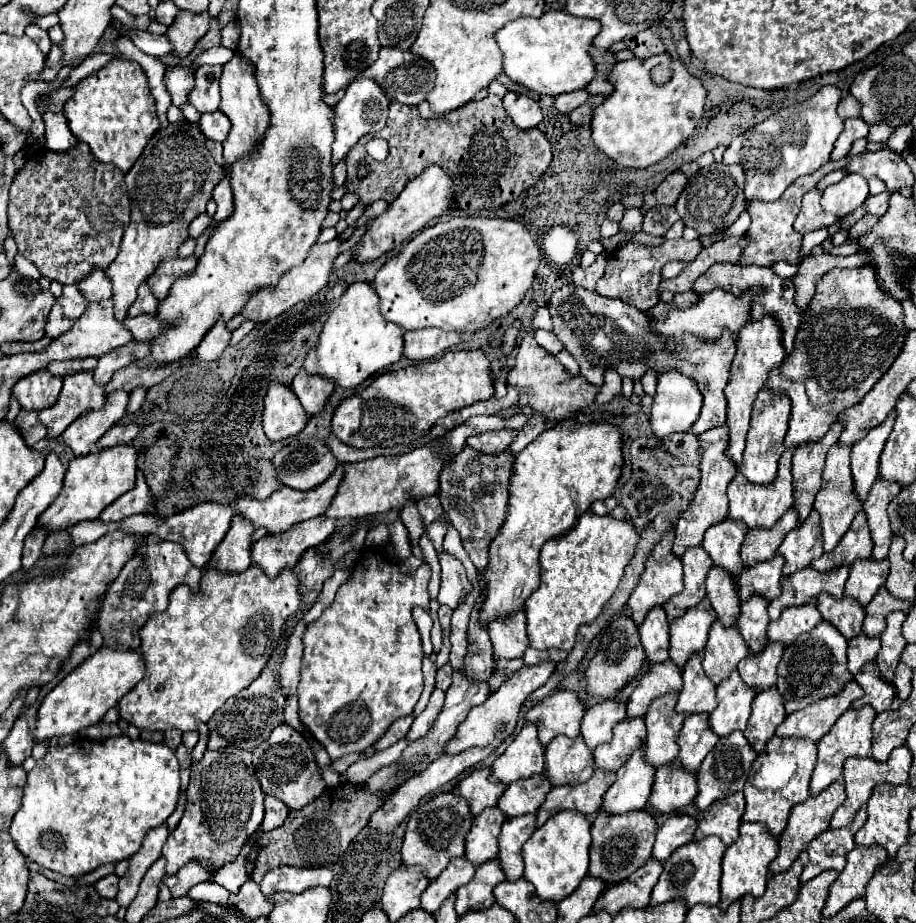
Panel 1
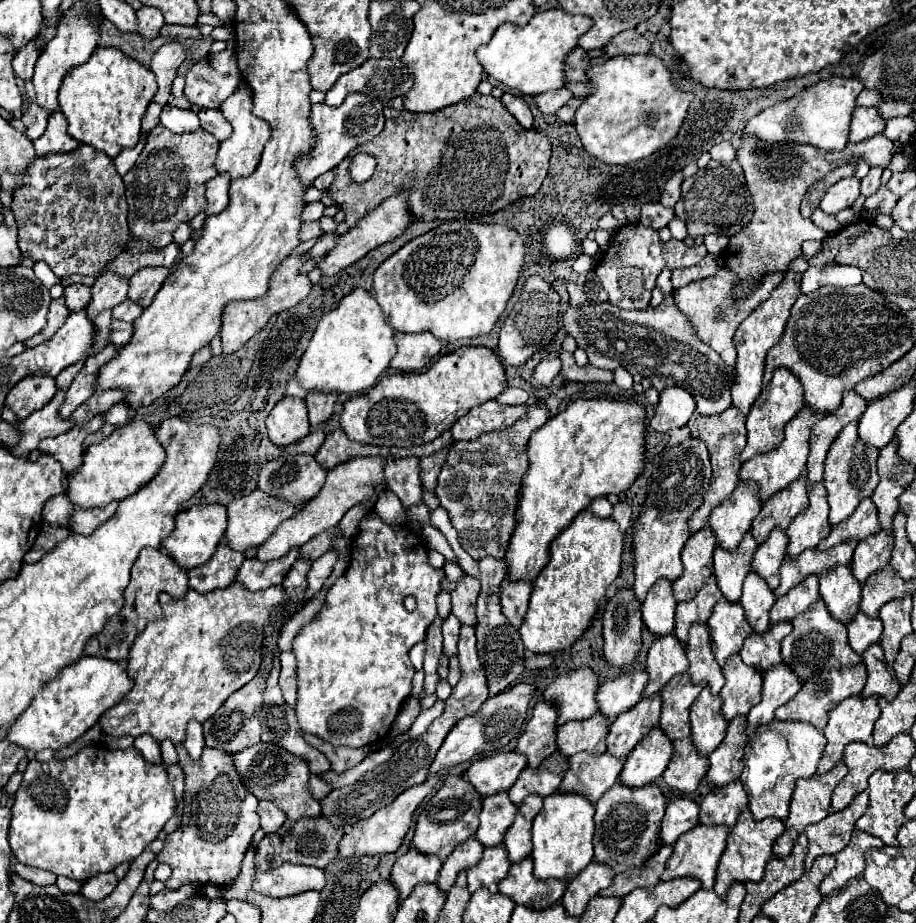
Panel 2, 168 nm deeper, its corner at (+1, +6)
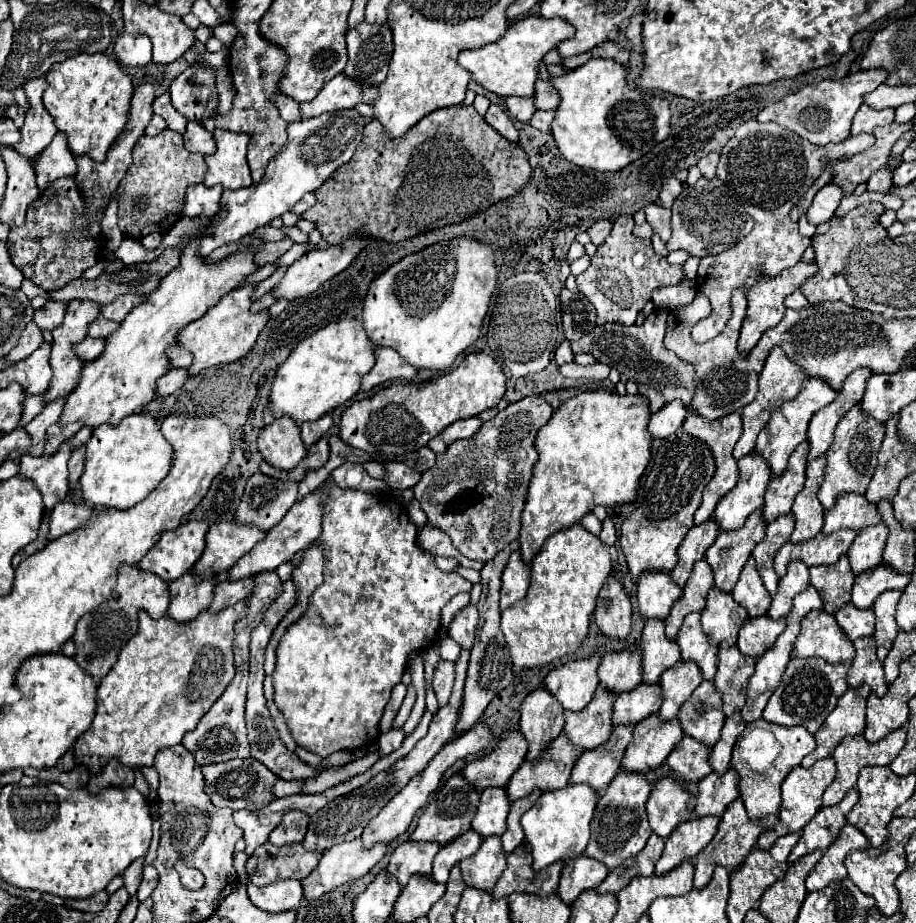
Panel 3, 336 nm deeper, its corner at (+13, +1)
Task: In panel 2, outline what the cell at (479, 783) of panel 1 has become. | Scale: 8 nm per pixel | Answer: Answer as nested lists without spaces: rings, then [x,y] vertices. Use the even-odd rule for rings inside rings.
[[[515,752],[495,754],[473,762],[467,770],[467,780],[485,798],[499,792],[507,792],[515,784],[519,772],[525,766],[527,766],[527,760],[521,754],[515,754]]]

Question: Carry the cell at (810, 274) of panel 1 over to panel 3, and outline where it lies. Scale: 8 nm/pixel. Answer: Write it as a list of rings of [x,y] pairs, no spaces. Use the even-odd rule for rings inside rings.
[[[799,261],[795,267],[789,267],[785,271],[781,271],[779,275],[773,275],[773,277],[765,277],[765,279],[759,279],[751,285],[751,289],[747,291],[747,317],[743,321],[743,327],[741,327],[741,337],[739,337],[739,351],[743,355],[747,355],[755,345],[757,341],[761,339],[761,335],[769,329],[769,327],[775,327],[781,319],[783,319],[783,311],[785,311],[785,297],[789,297],[793,291],[797,291],[807,279],[815,277],[815,273],[819,273],[819,267],[815,261],[807,263],[807,261]]]

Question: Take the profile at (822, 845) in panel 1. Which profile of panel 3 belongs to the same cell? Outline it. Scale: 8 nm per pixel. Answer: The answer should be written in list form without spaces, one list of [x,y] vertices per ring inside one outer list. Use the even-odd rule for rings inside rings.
[[[853,787],[841,803],[831,805],[831,807],[821,807],[817,811],[817,815],[801,829],[801,839],[799,843],[793,847],[787,863],[791,865],[793,861],[797,861],[799,857],[815,851],[815,849],[827,849],[827,845],[839,835],[839,829],[843,823],[847,823],[845,815],[851,811],[851,807],[857,803],[857,789]]]

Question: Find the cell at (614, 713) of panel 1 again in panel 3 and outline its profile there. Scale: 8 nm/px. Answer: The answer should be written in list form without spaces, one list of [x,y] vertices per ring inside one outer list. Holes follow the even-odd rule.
[[[623,649],[605,653],[599,663],[597,675],[601,679],[601,685],[613,693],[633,691],[643,681],[641,651]]]

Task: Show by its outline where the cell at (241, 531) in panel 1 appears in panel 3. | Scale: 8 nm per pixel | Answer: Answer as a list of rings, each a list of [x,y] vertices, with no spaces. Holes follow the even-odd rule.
[[[191,573],[175,579],[169,583],[171,603],[167,609],[167,617],[177,623],[193,621],[201,611],[211,605],[213,597],[213,579],[197,583]]]

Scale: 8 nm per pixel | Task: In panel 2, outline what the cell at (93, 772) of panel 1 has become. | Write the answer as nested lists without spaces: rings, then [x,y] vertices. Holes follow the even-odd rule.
[[[85,746],[75,756],[65,760],[29,760],[23,782],[15,792],[9,828],[11,852],[27,866],[43,868],[73,880],[87,880],[99,872],[111,872],[121,862],[137,858],[163,830],[165,822],[173,816],[175,806],[177,800],[165,764],[149,764],[135,746],[127,750]]]

